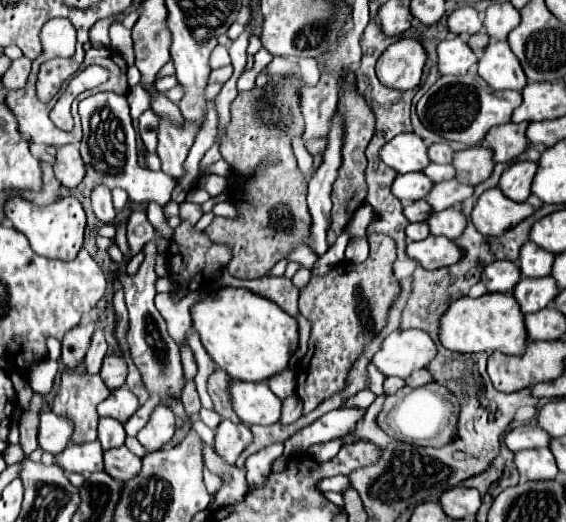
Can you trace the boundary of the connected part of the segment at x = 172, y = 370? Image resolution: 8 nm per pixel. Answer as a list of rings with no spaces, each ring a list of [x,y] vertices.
[[[150,240],[144,246],[144,262],[138,270],[136,276],[124,276],[120,272],[120,264],[118,262],[110,262],[110,272],[112,276],[122,284],[124,294],[126,294],[126,308],[130,314],[130,328],[128,328],[128,346],[130,346],[130,356],[136,364],[136,368],[142,374],[142,380],[146,384],[146,390],[150,392],[150,398],[144,406],[140,406],[134,416],[124,424],[124,430],[128,436],[136,436],[138,430],[142,426],[146,426],[146,422],[150,420],[150,414],[154,412],[156,404],[168,404],[170,400],[178,400],[180,392],[184,388],[184,372],[182,372],[182,362],[180,362],[180,348],[178,344],[170,338],[168,330],[166,330],[166,322],[160,316],[160,312],[154,306],[154,296],[156,296],[156,280],[158,274],[154,272],[154,264],[158,258],[158,244],[156,240]]]

